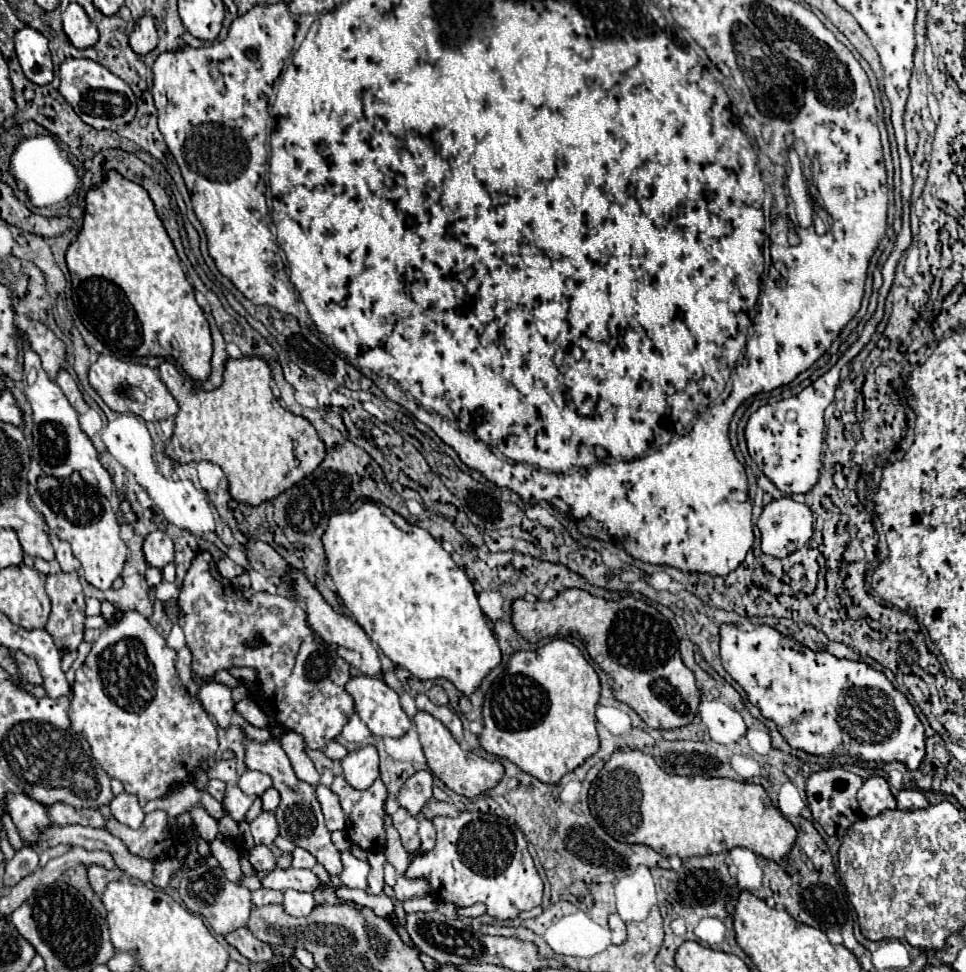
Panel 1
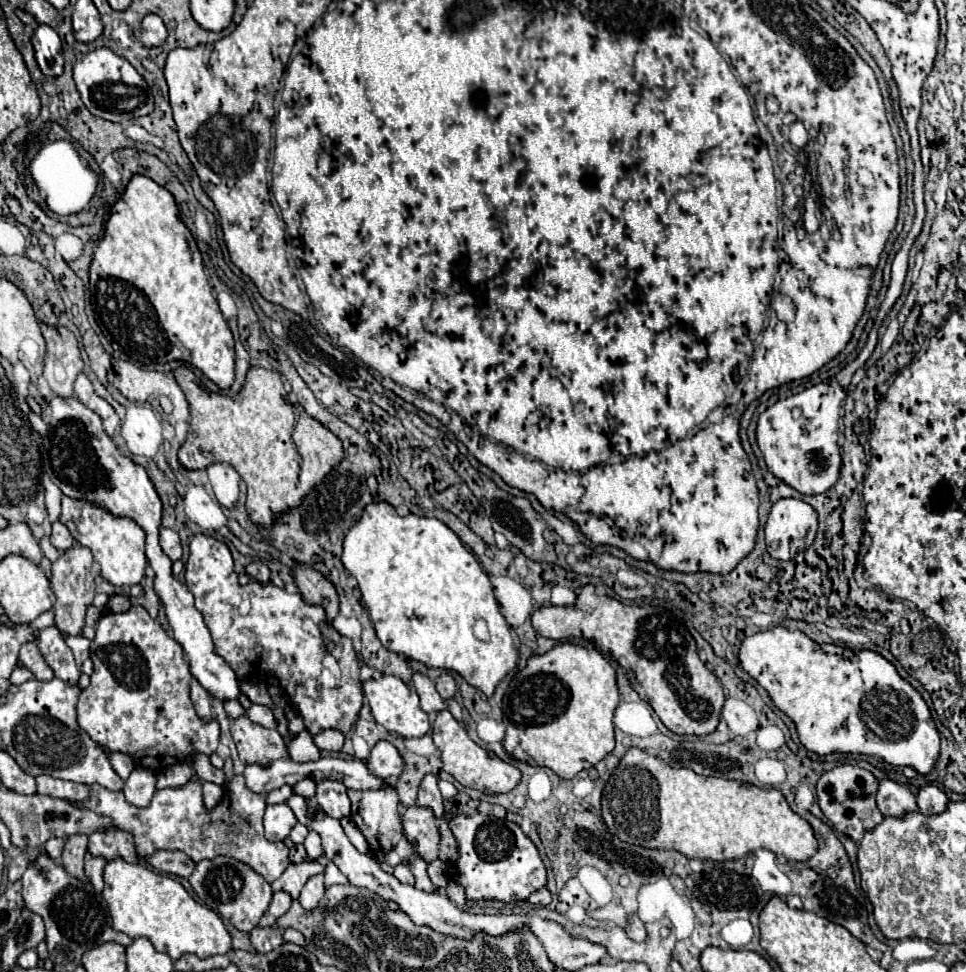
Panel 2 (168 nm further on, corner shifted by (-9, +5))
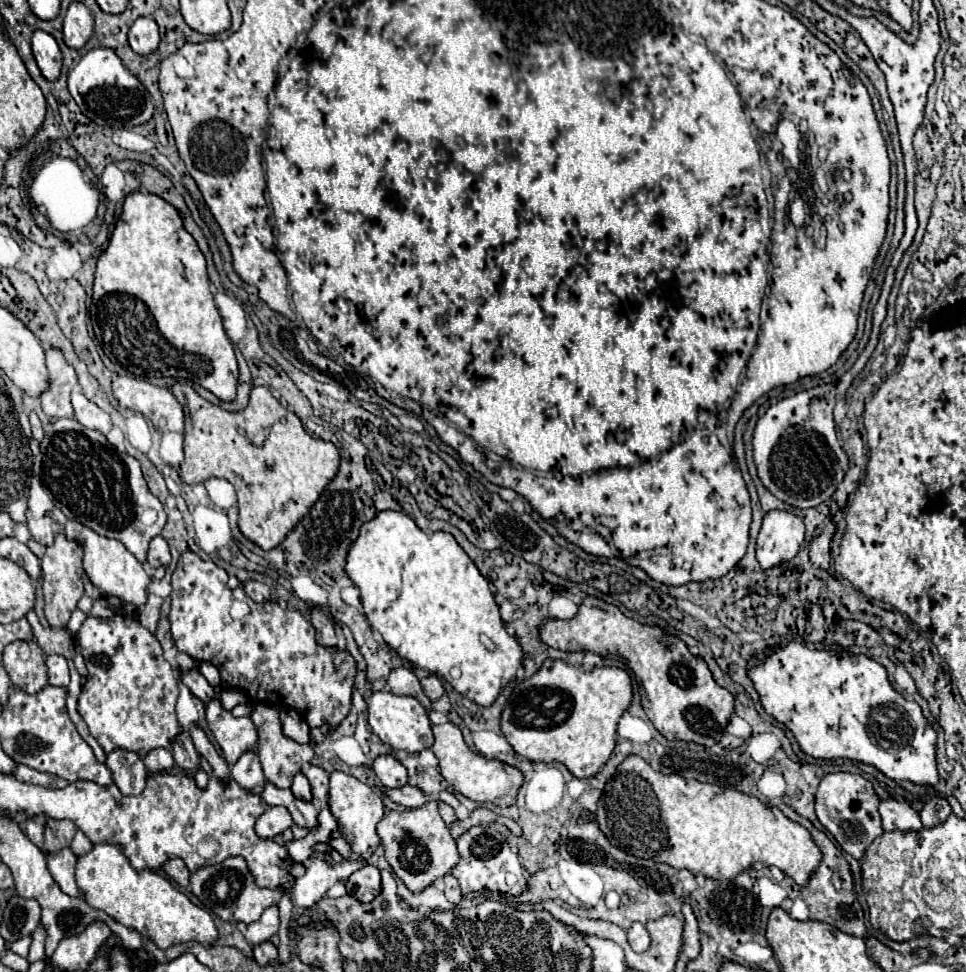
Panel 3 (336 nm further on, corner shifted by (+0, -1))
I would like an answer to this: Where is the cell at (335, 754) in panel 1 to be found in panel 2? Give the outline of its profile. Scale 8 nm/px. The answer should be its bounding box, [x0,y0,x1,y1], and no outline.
[311,728,345,752]

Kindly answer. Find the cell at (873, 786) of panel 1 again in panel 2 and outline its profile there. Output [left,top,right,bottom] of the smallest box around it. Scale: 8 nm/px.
[877,780,917,818]

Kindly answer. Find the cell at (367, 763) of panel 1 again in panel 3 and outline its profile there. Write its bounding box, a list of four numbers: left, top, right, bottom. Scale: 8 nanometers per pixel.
[372,754,408,788]

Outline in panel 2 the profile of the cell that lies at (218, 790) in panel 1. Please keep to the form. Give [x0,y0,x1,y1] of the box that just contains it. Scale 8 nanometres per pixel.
[193,754,225,786]

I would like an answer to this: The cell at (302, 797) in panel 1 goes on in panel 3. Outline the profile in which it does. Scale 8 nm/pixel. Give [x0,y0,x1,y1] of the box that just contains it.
[206,696,258,764]

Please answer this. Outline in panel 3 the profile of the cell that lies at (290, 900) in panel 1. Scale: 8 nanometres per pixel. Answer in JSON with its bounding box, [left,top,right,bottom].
[292,858,340,908]

